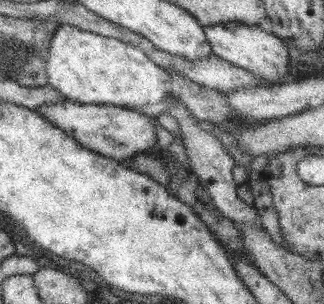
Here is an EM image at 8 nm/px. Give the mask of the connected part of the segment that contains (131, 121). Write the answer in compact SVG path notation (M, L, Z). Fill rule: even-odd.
M69 100L41 105L36 112L83 147L118 161L135 153L154 152L158 149L158 125L161 126L158 118L132 111L131 108L108 104L81 104Z

